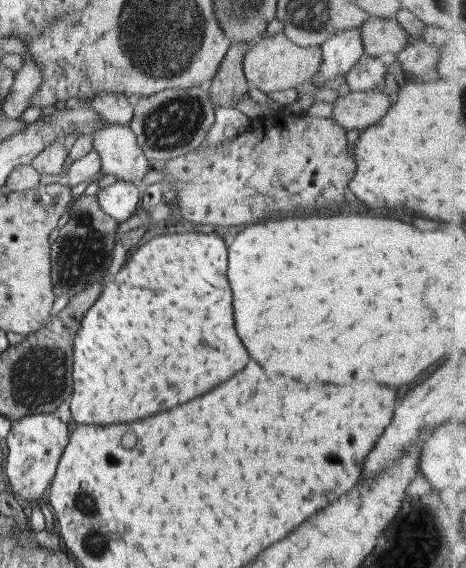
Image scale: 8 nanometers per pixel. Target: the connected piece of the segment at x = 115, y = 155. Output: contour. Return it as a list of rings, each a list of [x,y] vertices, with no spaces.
[[[105,124],[96,133],[94,133],[93,150],[99,153],[101,157],[101,169],[103,174],[112,175],[113,179],[127,180],[133,182],[140,188],[144,188],[144,175],[149,172],[149,159],[145,157],[143,149],[139,148],[135,135],[131,128],[125,125]]]

